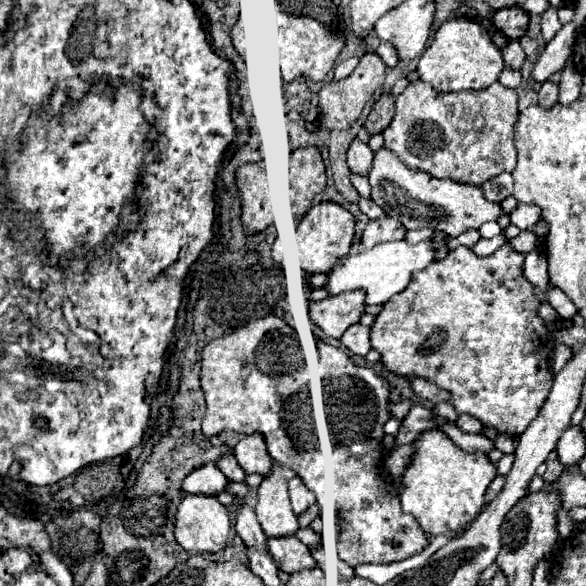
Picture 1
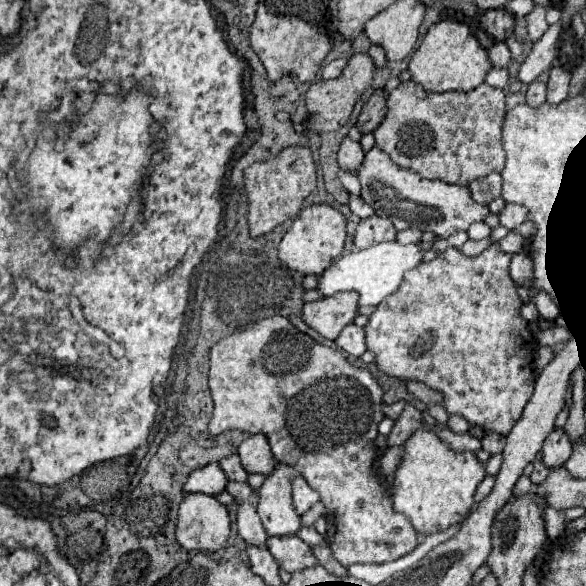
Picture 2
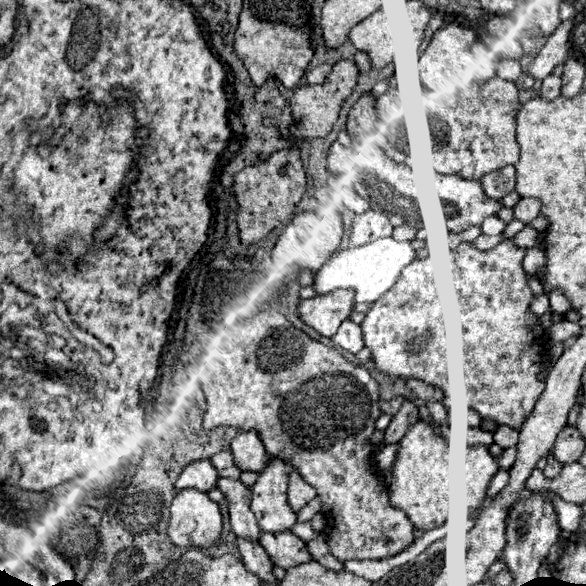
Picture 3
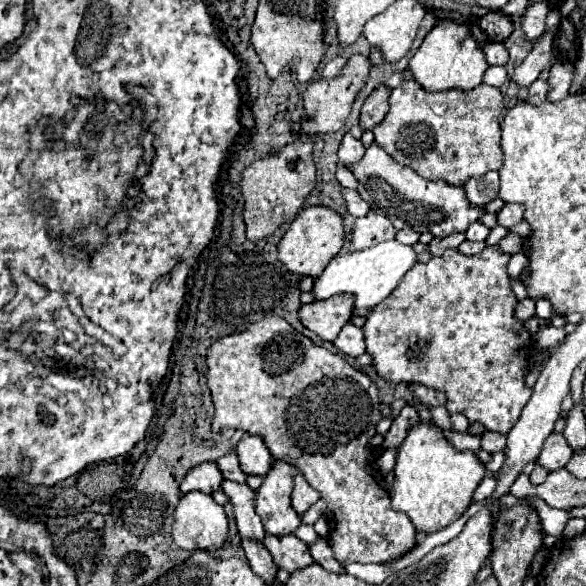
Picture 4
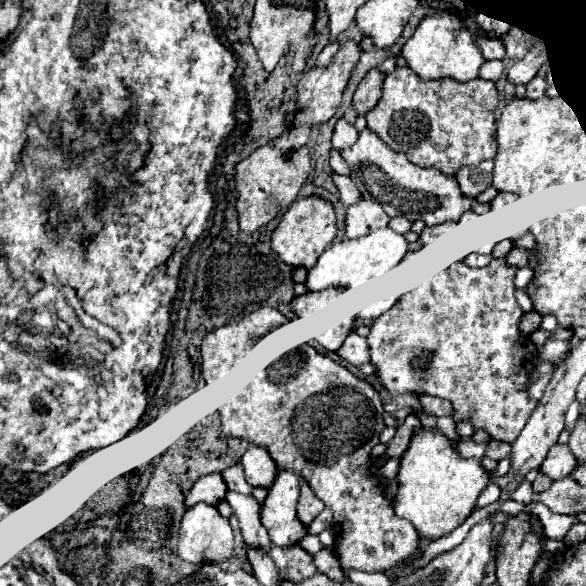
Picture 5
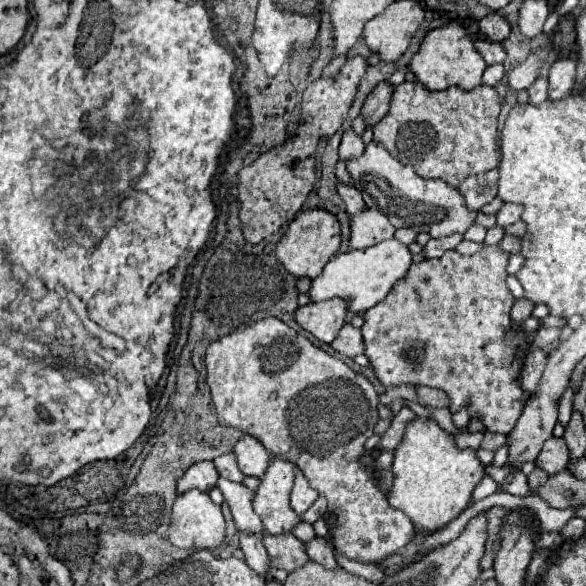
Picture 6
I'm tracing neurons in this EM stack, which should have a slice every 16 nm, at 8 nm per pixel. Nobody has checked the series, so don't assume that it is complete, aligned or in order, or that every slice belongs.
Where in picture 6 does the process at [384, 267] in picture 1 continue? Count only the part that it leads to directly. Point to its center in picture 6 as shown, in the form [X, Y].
[364, 277]

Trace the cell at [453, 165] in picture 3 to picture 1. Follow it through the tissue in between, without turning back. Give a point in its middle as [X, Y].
[470, 137]

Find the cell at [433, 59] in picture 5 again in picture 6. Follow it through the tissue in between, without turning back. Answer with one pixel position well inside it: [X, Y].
[448, 59]

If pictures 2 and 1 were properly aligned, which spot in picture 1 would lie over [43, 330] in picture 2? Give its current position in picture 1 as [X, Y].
[35, 330]

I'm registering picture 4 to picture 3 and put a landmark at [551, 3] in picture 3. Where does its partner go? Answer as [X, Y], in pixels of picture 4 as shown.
[540, 11]

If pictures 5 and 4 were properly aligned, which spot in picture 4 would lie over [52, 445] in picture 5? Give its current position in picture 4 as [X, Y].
[58, 456]

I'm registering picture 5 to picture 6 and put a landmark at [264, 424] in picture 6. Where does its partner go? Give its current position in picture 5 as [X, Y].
[269, 434]

